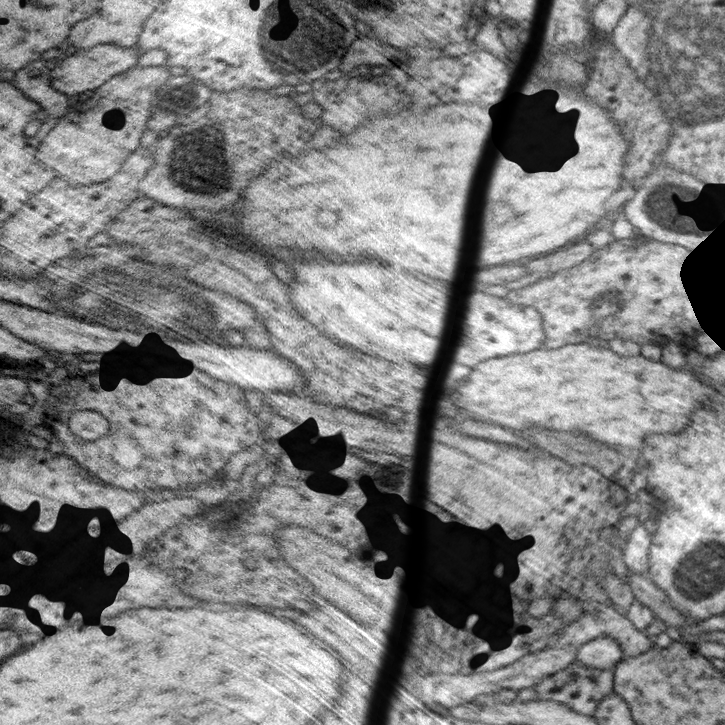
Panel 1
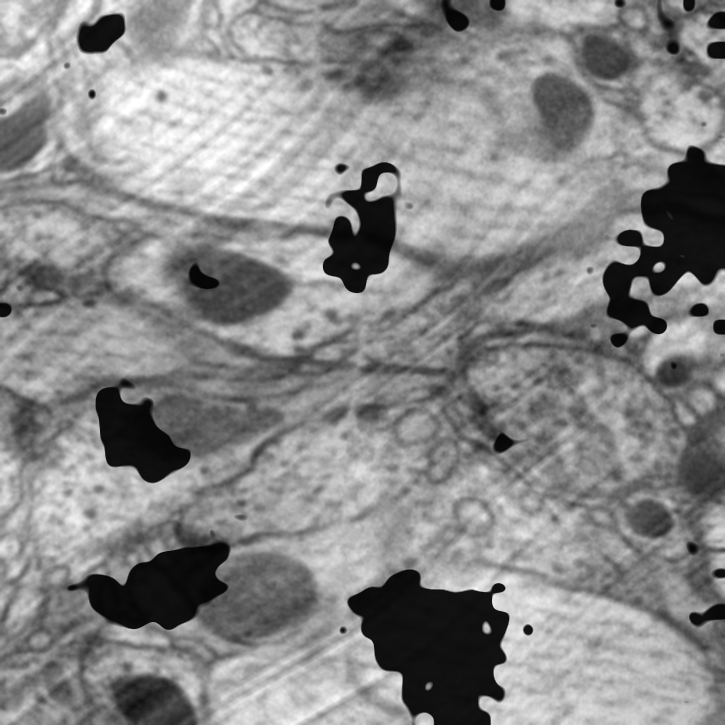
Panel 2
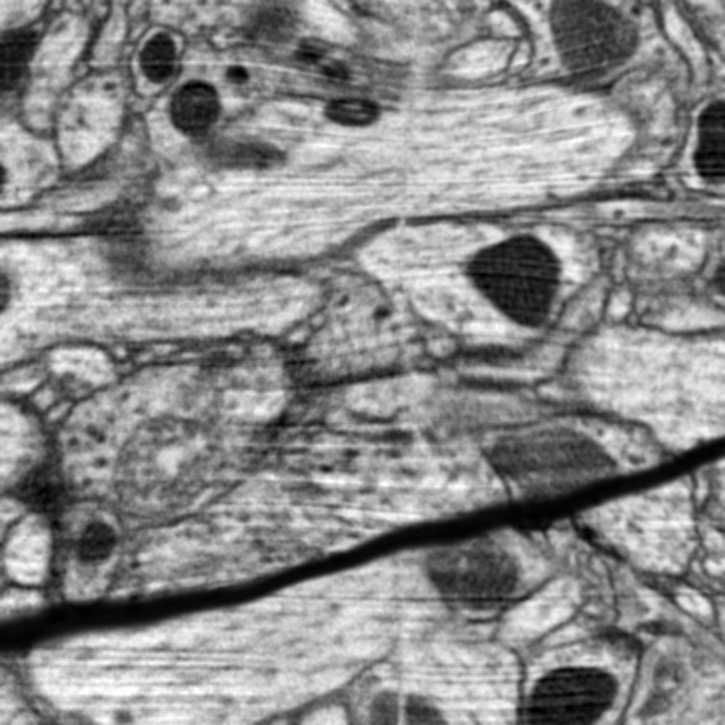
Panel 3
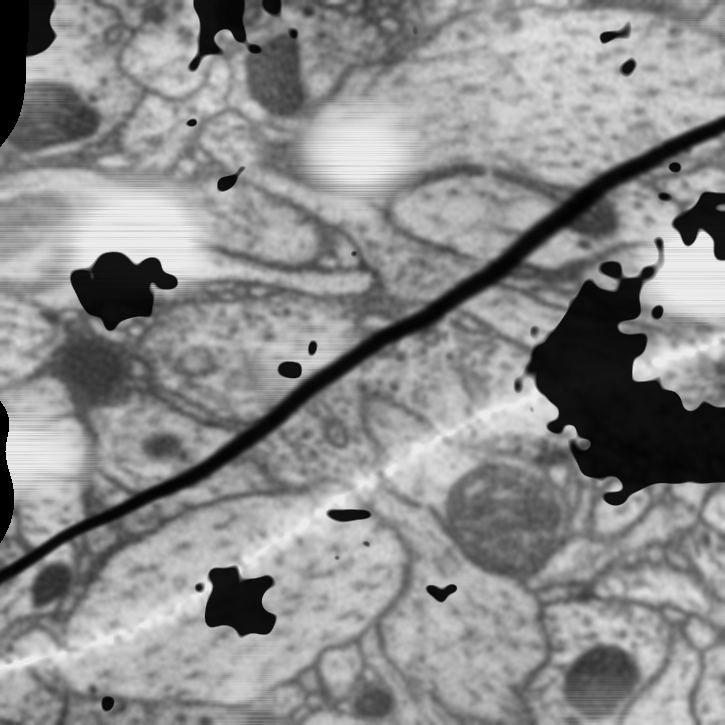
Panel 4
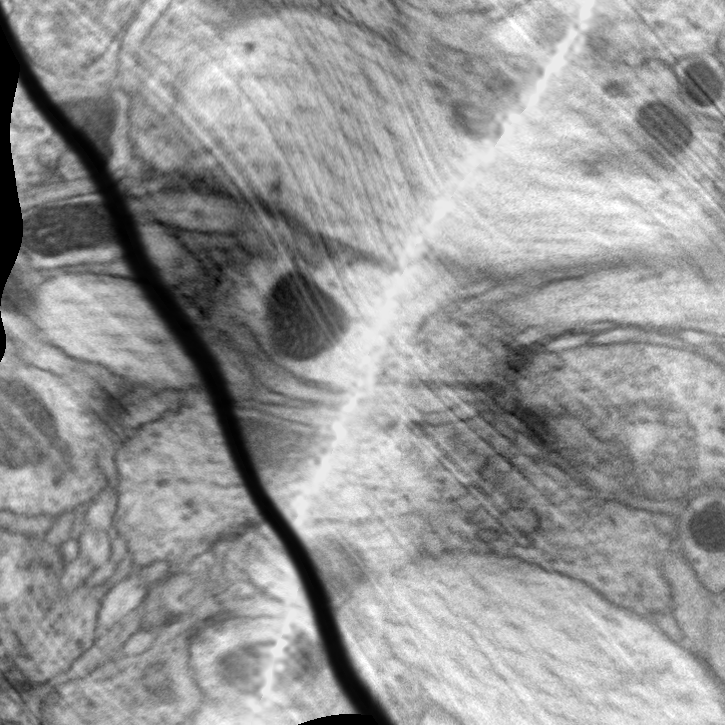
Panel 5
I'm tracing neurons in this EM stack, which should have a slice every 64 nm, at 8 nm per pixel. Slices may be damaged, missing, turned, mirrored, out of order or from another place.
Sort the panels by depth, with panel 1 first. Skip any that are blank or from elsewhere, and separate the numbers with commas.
1, 4, 2, 5, 3

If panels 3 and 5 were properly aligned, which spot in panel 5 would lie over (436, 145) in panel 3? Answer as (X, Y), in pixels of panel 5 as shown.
(388, 128)

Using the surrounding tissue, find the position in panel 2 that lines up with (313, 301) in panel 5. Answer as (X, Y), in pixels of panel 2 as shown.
(231, 266)

